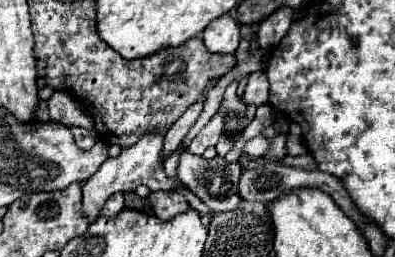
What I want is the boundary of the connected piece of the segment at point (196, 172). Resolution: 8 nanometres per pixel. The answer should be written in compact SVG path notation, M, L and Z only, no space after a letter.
M188 151L180 153L178 179L182 179L182 183L186 183L190 187L190 191L196 197L200 197L208 207L212 207L214 213L232 211L242 201L240 195L238 195L238 179L240 179L240 173L242 173L240 163L226 163L222 157L214 157L214 159L206 161L204 157L192 155Z

